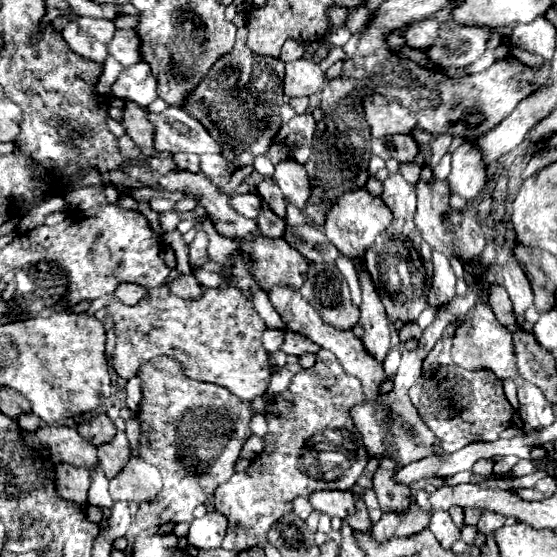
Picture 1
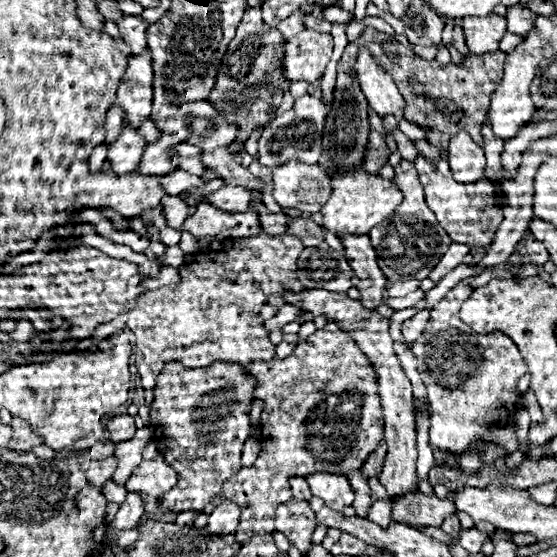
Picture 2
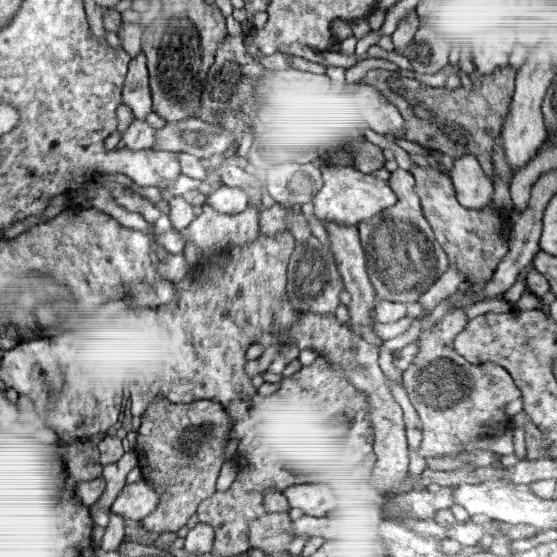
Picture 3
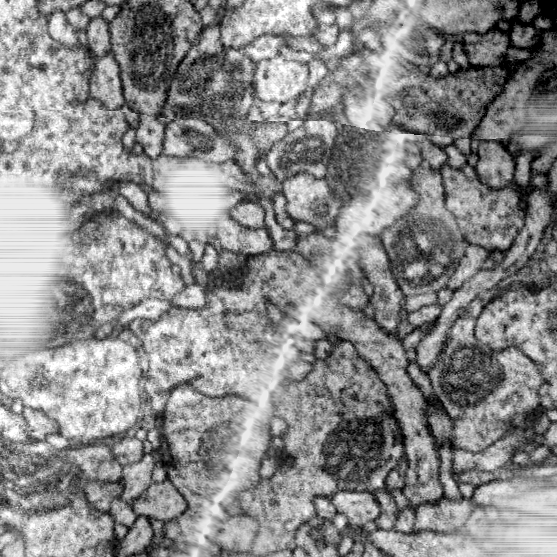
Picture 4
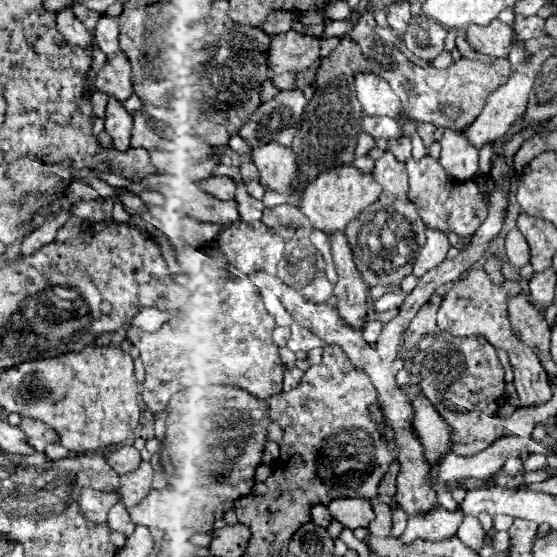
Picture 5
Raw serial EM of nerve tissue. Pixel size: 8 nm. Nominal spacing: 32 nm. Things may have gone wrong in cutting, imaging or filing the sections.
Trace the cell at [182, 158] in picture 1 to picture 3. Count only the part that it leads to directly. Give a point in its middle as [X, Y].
[192, 167]

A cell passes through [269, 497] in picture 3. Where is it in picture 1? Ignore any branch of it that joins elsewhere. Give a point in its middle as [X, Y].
[303, 507]

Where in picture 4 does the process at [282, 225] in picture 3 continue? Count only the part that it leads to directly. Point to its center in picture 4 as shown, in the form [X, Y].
[283, 240]

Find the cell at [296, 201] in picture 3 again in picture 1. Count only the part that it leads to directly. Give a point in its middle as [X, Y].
[292, 179]

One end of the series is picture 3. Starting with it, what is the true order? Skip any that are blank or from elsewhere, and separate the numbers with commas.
3, 2, 4, 5, 1

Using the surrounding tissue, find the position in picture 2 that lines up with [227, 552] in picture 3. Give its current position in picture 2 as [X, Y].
[253, 532]

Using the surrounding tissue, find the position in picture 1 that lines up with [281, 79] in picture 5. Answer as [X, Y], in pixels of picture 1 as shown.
[293, 104]

